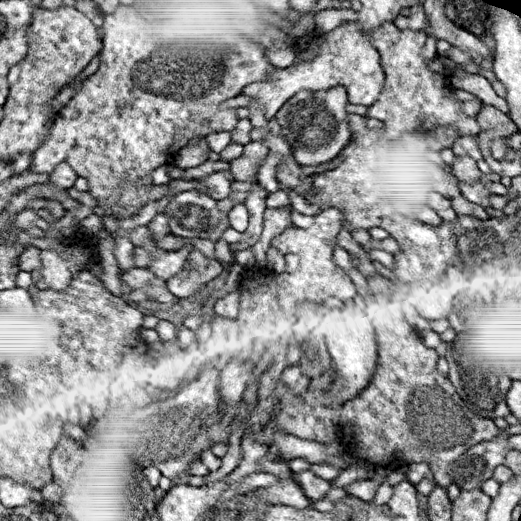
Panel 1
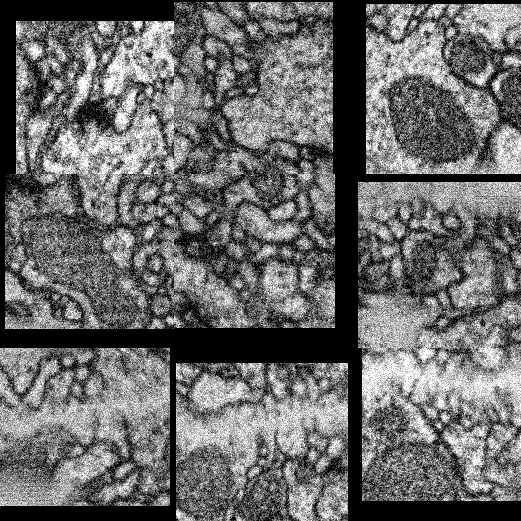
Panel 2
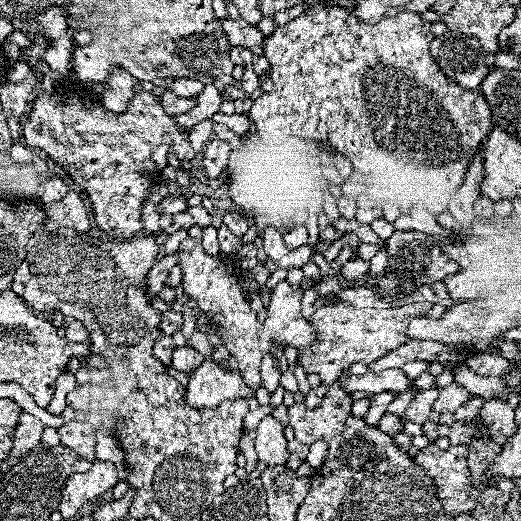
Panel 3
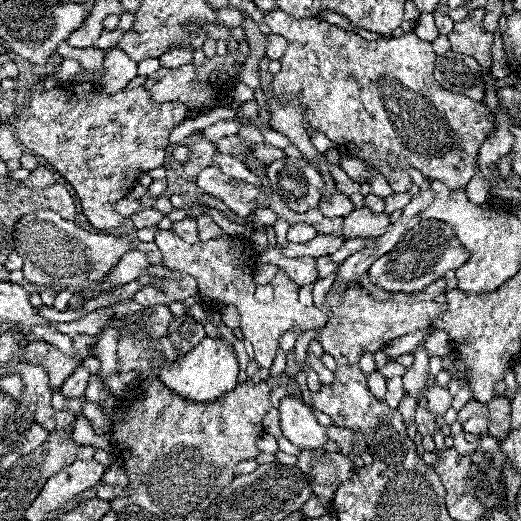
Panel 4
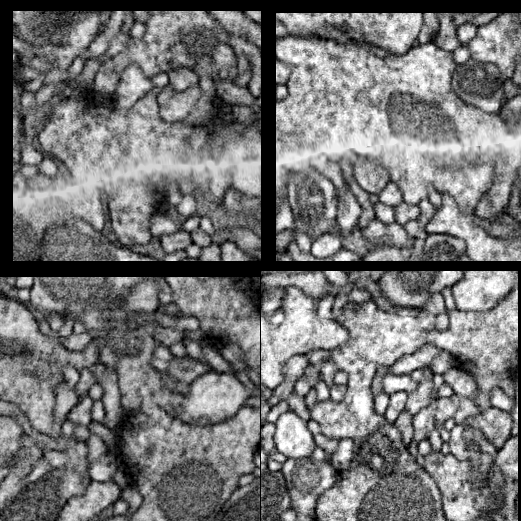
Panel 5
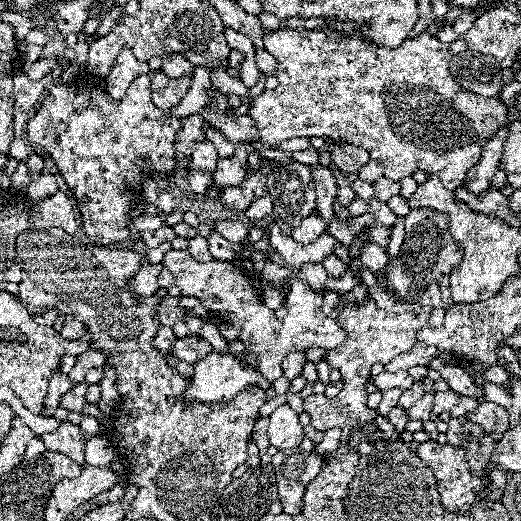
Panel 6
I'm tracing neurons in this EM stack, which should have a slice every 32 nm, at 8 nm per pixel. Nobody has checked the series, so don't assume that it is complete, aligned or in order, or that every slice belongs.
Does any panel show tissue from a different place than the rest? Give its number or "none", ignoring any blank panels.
none

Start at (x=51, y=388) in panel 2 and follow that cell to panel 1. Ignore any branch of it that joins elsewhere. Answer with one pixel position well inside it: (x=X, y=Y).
(x=315, y=486)

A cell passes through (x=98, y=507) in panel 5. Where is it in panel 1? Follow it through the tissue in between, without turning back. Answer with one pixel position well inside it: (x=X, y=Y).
(x=404, y=502)

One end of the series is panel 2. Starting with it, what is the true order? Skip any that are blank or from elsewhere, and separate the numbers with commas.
2, 3, 6, 5, 1, 4

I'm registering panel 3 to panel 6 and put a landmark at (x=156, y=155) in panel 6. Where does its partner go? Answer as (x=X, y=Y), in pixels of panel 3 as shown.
(x=174, y=149)

